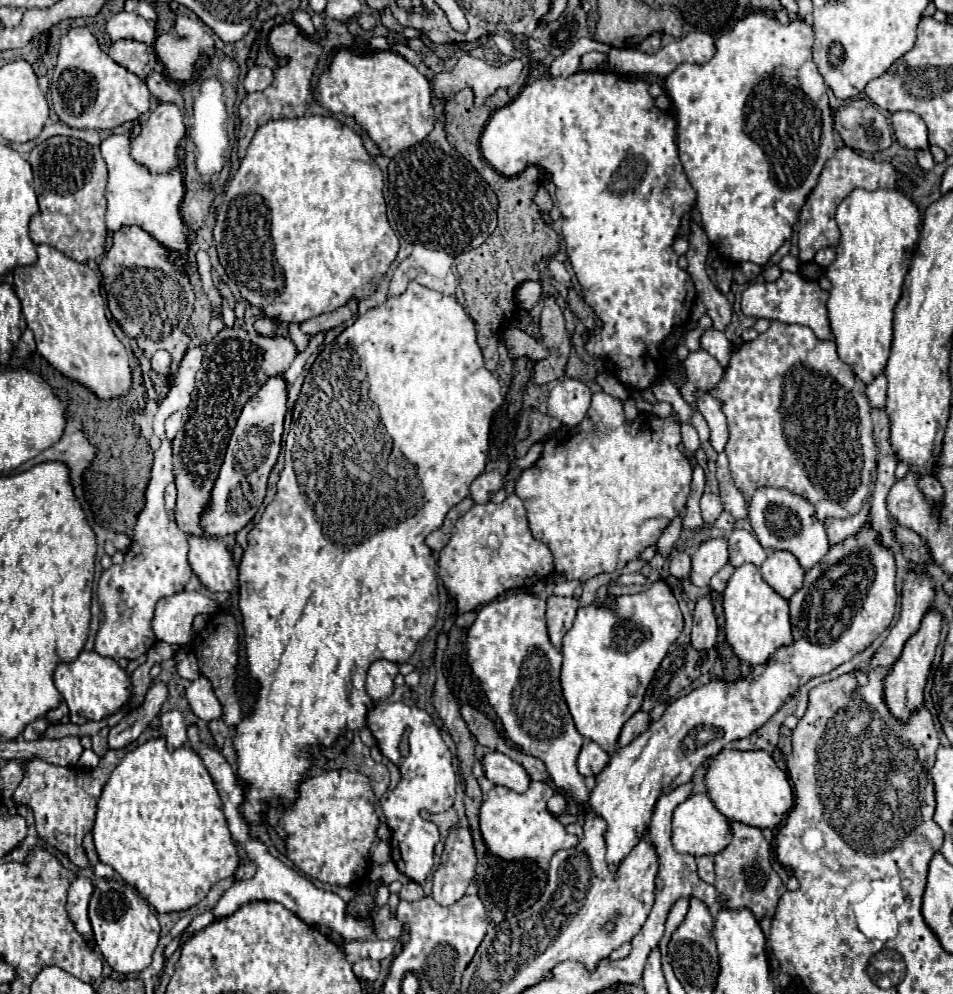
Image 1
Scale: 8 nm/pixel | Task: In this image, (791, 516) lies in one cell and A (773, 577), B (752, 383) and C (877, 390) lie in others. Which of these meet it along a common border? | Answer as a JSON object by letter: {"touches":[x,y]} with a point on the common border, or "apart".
{"A":{"touches":[792,554]},"B":{"touches":[801,497]},"C":"apart"}

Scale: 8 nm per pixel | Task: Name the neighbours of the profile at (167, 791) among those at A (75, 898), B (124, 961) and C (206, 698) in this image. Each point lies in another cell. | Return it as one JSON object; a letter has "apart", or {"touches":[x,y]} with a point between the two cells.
{"A":"apart","B":{"touches":[138,893]},"C":"apart"}

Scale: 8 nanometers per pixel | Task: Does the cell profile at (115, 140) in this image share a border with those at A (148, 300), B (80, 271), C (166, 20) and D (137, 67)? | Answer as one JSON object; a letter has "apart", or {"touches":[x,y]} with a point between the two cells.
{"A":{"touches":[158,242]},"B":"apart","C":"apart","D":"apart"}

